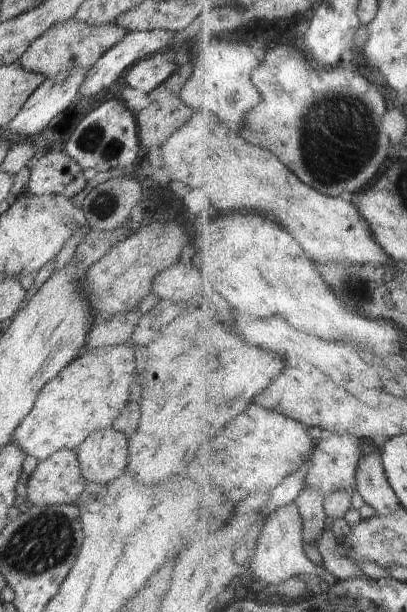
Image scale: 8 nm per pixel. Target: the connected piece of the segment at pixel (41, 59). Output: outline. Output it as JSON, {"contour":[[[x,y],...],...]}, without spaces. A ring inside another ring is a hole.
{"contour":[[[75,19],[60,22],[46,30],[40,38],[36,38],[23,57],[18,61],[20,66],[28,72],[42,74],[48,78],[54,78],[60,72],[66,72],[70,68],[80,68],[80,70],[89,70],[98,62],[112,46],[115,46],[128,34],[118,24],[104,24],[104,26],[88,26],[84,22]]]}

